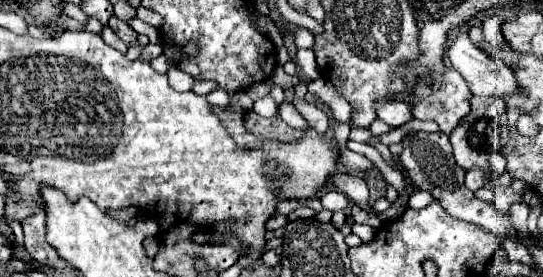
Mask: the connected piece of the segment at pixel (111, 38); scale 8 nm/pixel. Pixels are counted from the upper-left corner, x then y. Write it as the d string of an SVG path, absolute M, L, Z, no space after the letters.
M105 26L105 28L103 28L101 38L103 38L103 40L109 44L109 46L113 46L115 50L119 50L121 54L127 54L127 46L125 46L125 44L123 44L123 42L117 38L117 34L115 34L115 32L113 32L109 26Z

